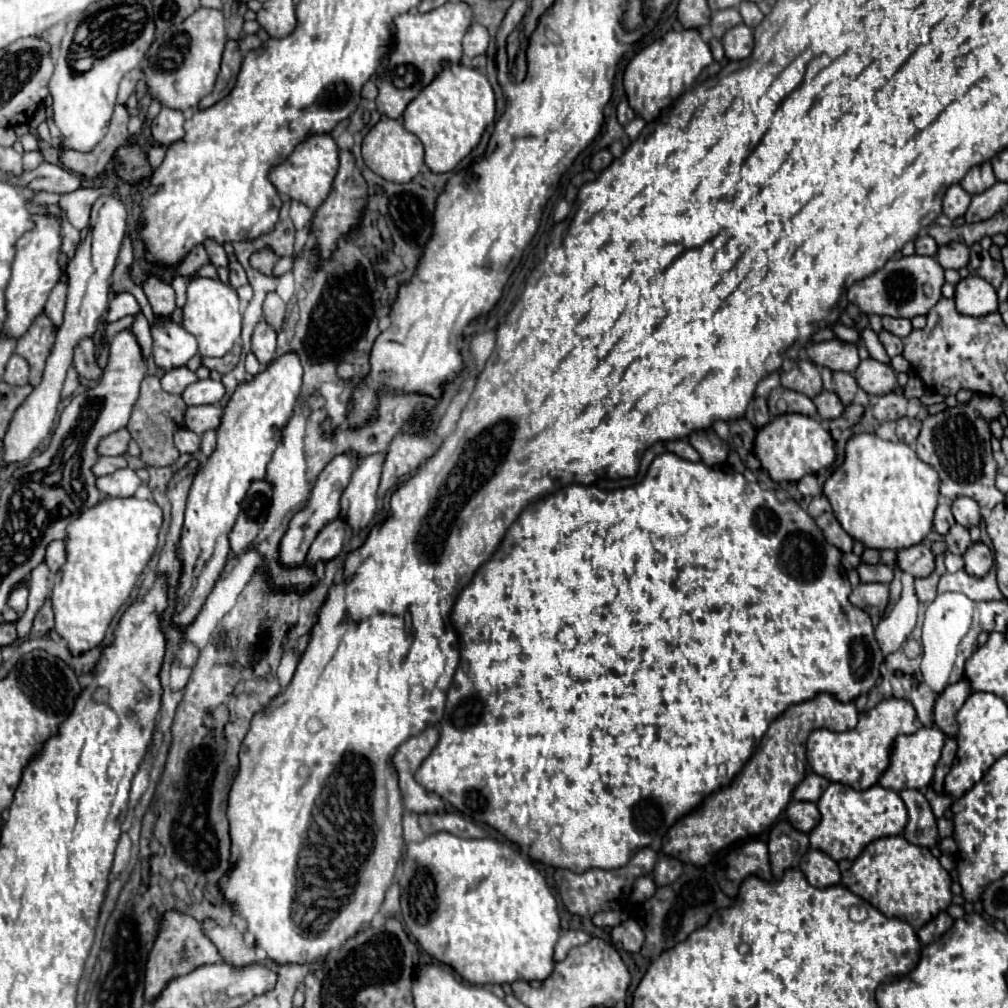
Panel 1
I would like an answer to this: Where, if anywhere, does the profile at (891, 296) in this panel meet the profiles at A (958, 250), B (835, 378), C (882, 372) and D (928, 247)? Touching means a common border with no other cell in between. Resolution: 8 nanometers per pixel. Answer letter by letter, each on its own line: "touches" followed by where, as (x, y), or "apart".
A: touches (939, 263)
B: apart
C: apart
D: touches (924, 255)

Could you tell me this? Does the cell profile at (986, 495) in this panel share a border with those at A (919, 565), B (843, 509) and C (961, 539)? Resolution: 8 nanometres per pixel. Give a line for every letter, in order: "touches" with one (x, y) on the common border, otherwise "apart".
A: apart
B: touches (929, 465)
C: apart

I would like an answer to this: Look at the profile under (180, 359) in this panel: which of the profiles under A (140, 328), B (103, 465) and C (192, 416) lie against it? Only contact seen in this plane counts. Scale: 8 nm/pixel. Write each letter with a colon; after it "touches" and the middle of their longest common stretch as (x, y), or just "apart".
A: touches (152, 341)
B: apart
C: apart

